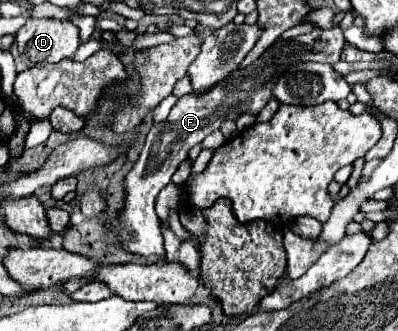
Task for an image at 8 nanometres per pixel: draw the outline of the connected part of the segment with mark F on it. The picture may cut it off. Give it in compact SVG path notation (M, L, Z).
M340 27L314 29L312 33L298 35L290 41L276 41L258 57L258 61L254 61L246 69L238 69L236 73L232 73L232 77L228 77L228 81L220 81L216 89L208 89L204 97L196 97L196 93L188 93L180 97L178 103L172 107L168 119L152 125L152 129L146 135L146 143L140 153L140 159L134 163L132 171L126 175L126 181L124 181L124 187L128 193L126 207L120 213L120 217L114 219L114 229L122 237L124 249L148 259L162 257L164 237L158 223L160 219L154 213L154 199L160 193L160 189L170 183L178 165L184 159L188 159L188 151L194 145L202 143L212 131L220 129L224 121L236 121L242 113L258 115L260 109L272 99L272 89L278 77L290 67L290 63L304 59L304 61L320 61L320 63L334 65L340 61L340 51L344 43L346 41Z

